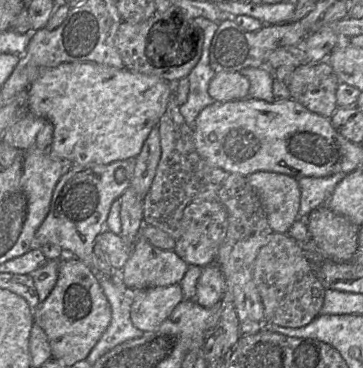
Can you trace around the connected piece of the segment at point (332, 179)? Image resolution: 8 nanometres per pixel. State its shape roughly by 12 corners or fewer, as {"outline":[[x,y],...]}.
{"outline":[[346,175],[297,178],[299,218],[325,204]]}

